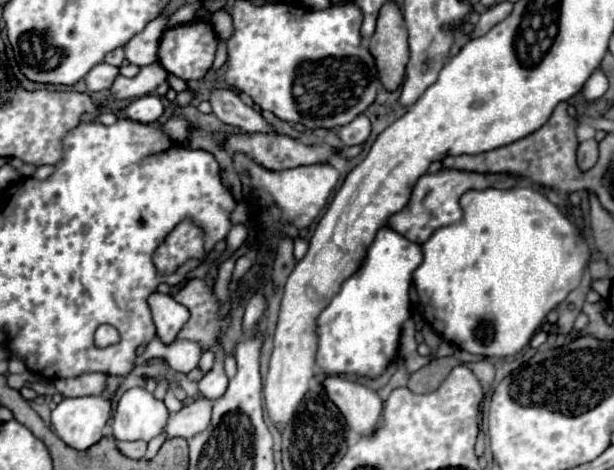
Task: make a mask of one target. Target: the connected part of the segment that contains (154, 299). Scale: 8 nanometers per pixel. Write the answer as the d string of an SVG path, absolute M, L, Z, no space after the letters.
M158 291L150 295L148 305L152 309L152 317L154 317L158 337L164 343L172 343L176 339L176 333L180 331L180 327L190 317L188 309L184 305L176 303L172 299L172 295L164 295L164 293L158 293Z

